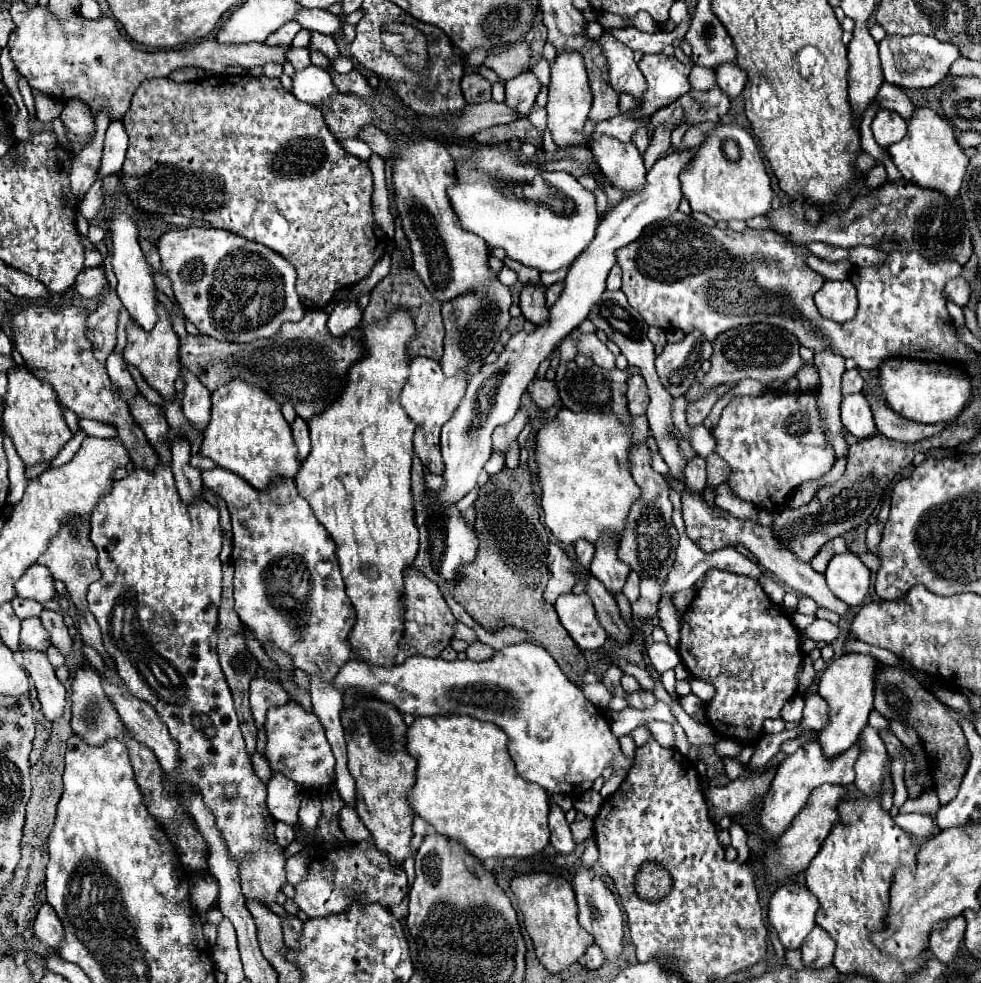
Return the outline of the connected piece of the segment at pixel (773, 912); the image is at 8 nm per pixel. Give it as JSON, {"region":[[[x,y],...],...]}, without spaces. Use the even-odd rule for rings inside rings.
{"region":[[[797,883],[781,885],[769,901],[769,923],[779,935],[785,949],[799,949],[803,939],[815,927],[817,897]]]}

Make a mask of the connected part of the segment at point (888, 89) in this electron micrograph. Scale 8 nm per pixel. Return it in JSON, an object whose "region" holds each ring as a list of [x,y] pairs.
{"region":[[[883,81],[879,93],[877,93],[877,105],[883,107],[883,109],[889,109],[889,111],[895,111],[899,113],[901,117],[909,119],[915,105],[911,103],[911,99],[897,87],[897,85],[891,85],[887,81]]]}

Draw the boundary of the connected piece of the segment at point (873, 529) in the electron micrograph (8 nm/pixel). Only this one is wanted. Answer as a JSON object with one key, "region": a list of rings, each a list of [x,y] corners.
{"region":[[[881,523],[869,525],[869,529],[867,529],[867,549],[871,553],[877,553],[879,543],[881,543],[881,533],[883,533],[883,525]]]}

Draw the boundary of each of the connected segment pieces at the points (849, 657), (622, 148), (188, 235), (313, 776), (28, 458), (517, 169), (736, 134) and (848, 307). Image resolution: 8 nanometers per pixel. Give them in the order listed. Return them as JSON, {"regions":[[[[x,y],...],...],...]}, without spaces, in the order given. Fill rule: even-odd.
{"regions":[[[[845,653],[837,657],[821,675],[819,695],[829,703],[829,721],[817,733],[817,743],[825,757],[835,759],[855,745],[861,729],[867,725],[869,711],[873,709],[873,675],[877,669],[877,661],[871,655],[861,653]]],[[[603,135],[591,139],[589,149],[601,173],[625,195],[645,185],[647,169],[643,165],[643,157],[633,143],[621,143],[609,135]]],[[[197,227],[171,229],[157,243],[161,269],[173,283],[175,299],[185,315],[203,335],[251,343],[273,337],[281,323],[301,321],[305,309],[295,291],[295,269],[271,249],[243,239],[235,233]]],[[[289,701],[283,707],[269,709],[265,731],[267,731],[265,753],[273,771],[281,771],[297,785],[301,785],[305,791],[315,791],[315,793],[329,791],[329,785],[333,783],[335,757],[315,713],[307,713],[299,703]]],[[[11,367],[7,371],[7,395],[3,399],[3,429],[5,435],[11,437],[19,457],[27,467],[37,465],[41,461],[51,461],[59,449],[73,437],[69,431],[65,419],[63,419],[63,407],[57,401],[57,395],[53,387],[47,381],[37,379],[27,367]]],[[[479,147],[473,159],[457,161],[455,171],[459,185],[447,191],[451,205],[461,221],[461,227],[483,237],[489,247],[505,249],[509,259],[515,259],[537,271],[557,271],[571,265],[583,249],[593,241],[599,225],[597,199],[569,173],[549,173],[537,167],[525,167],[511,153],[493,147]],[[535,175],[545,179],[549,187],[559,191],[565,201],[555,199],[555,209],[541,201],[529,201],[515,195],[517,185],[527,185]]],[[[717,123],[679,175],[681,191],[693,211],[707,213],[715,221],[749,219],[771,209],[773,189],[753,137],[741,125]]],[[[849,279],[825,281],[825,285],[815,293],[815,305],[823,317],[845,323],[857,313],[857,291]]]]}

